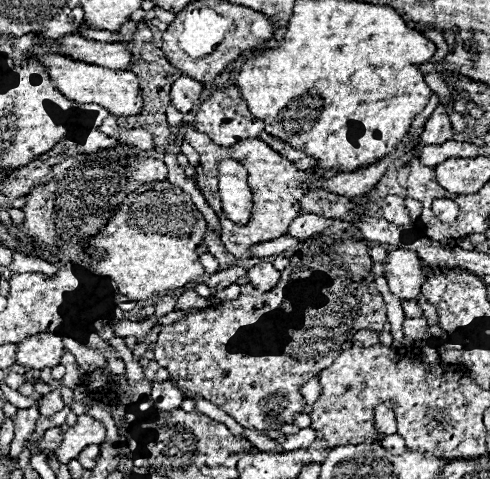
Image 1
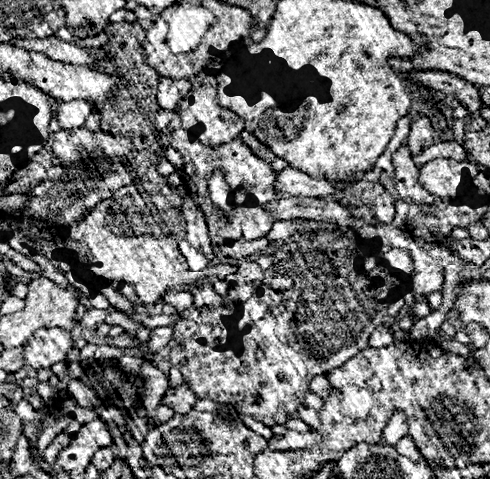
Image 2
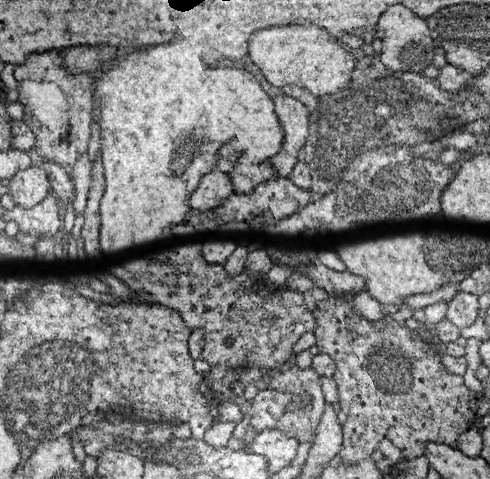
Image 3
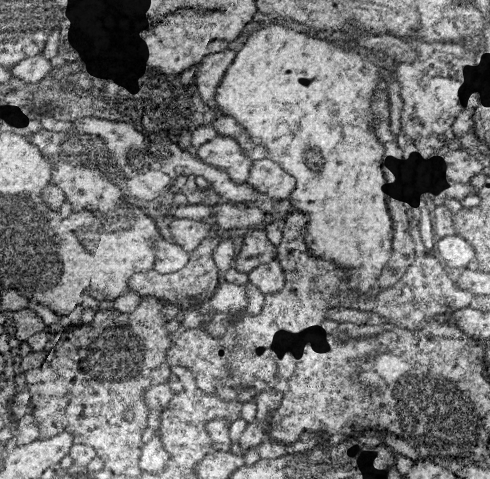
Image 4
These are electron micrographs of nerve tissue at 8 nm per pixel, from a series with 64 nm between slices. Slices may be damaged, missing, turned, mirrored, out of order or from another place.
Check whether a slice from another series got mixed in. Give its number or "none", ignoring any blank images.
none

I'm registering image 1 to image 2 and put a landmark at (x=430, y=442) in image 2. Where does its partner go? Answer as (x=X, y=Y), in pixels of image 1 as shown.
(x=415, y=442)

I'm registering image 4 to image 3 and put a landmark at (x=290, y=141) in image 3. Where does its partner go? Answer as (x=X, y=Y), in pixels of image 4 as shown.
(x=215, y=97)

